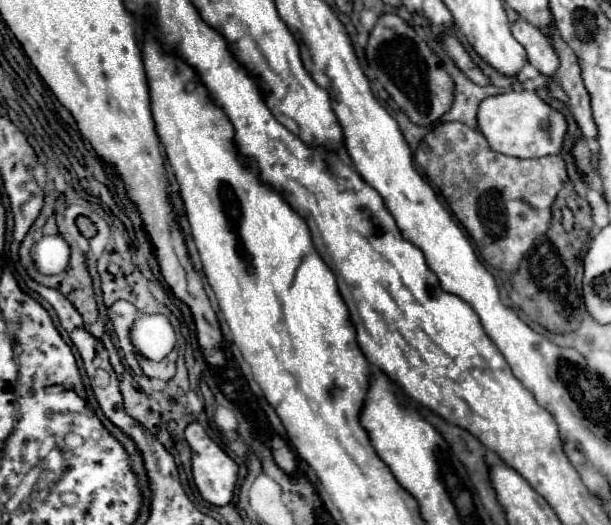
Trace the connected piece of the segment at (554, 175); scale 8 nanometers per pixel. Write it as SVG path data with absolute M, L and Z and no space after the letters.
M440 123L438 127L434 127L416 149L416 163L426 173L426 177L440 189L458 221L474 239L484 261L506 271L516 271L520 259L536 241L536 235L542 235L548 229L550 207L566 181L566 165L560 155L518 159L494 153L488 147L484 135L464 123Z

